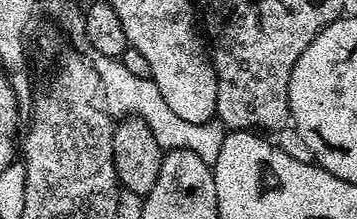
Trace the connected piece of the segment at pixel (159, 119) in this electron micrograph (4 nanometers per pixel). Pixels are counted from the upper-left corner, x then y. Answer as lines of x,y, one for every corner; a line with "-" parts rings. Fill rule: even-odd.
94,53
92,64
96,75
100,75
100,87
106,100
106,110
111,118
136,116
144,119
144,123
148,123
148,127
152,129
152,135
156,135
156,143
160,143
162,150
192,151
192,155
200,155
204,163
214,166
227,134
221,121
215,119
208,123
187,123
185,119
180,119
180,115
176,115
168,108
168,103
164,103
164,95
160,95
154,80
132,75
119,58

